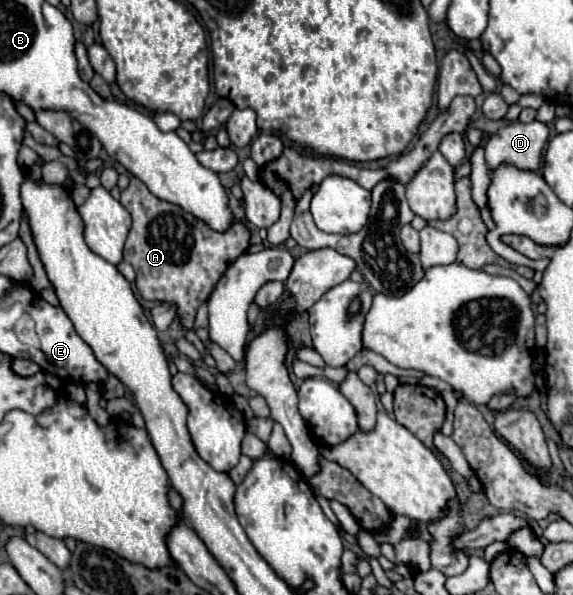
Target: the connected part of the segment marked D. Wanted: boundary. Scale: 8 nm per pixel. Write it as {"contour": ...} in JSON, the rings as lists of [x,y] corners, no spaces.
{"contour":[[[541,121],[507,123],[497,133],[489,135],[485,143],[485,159],[489,171],[503,163],[515,165],[523,171],[537,171],[547,139],[549,127]]]}

